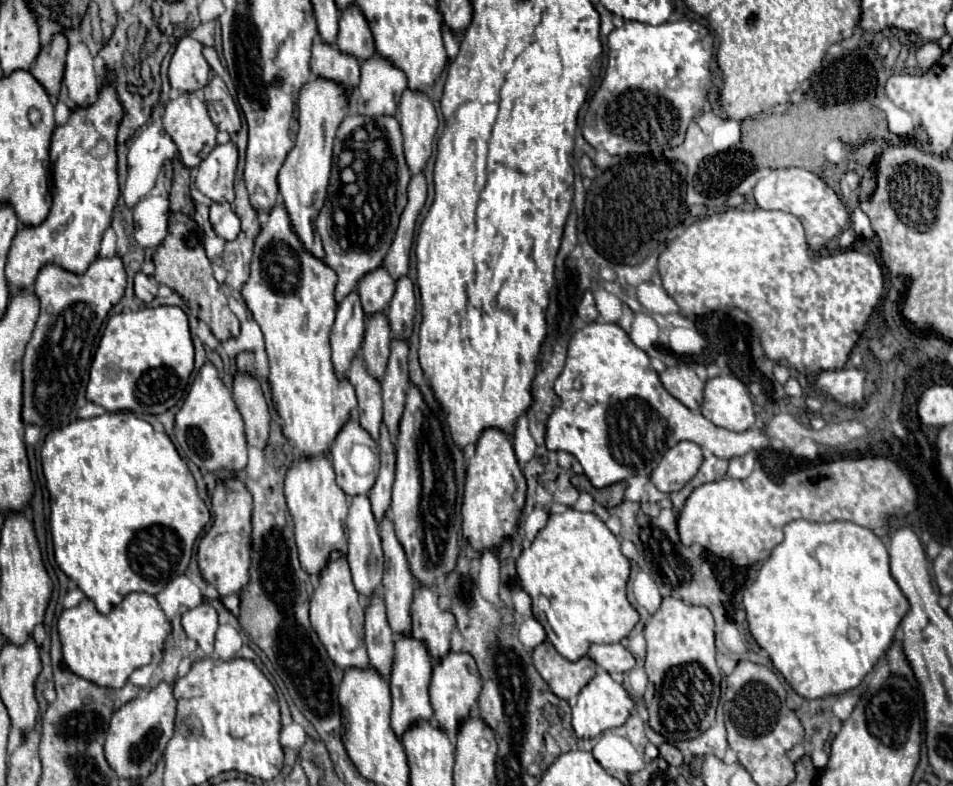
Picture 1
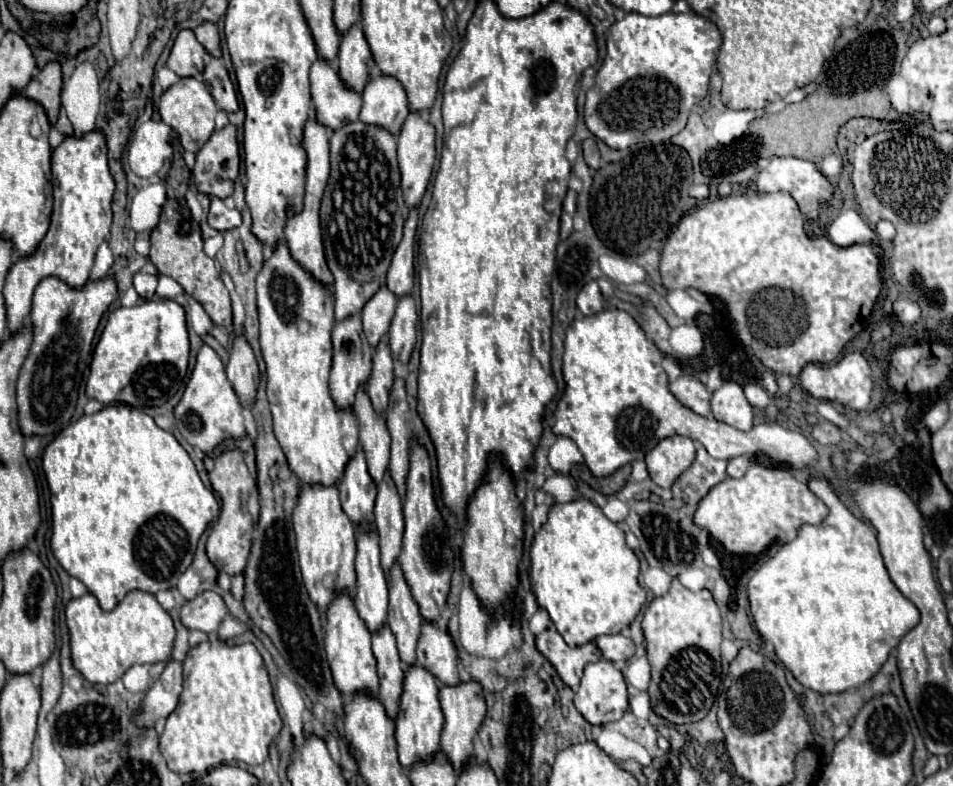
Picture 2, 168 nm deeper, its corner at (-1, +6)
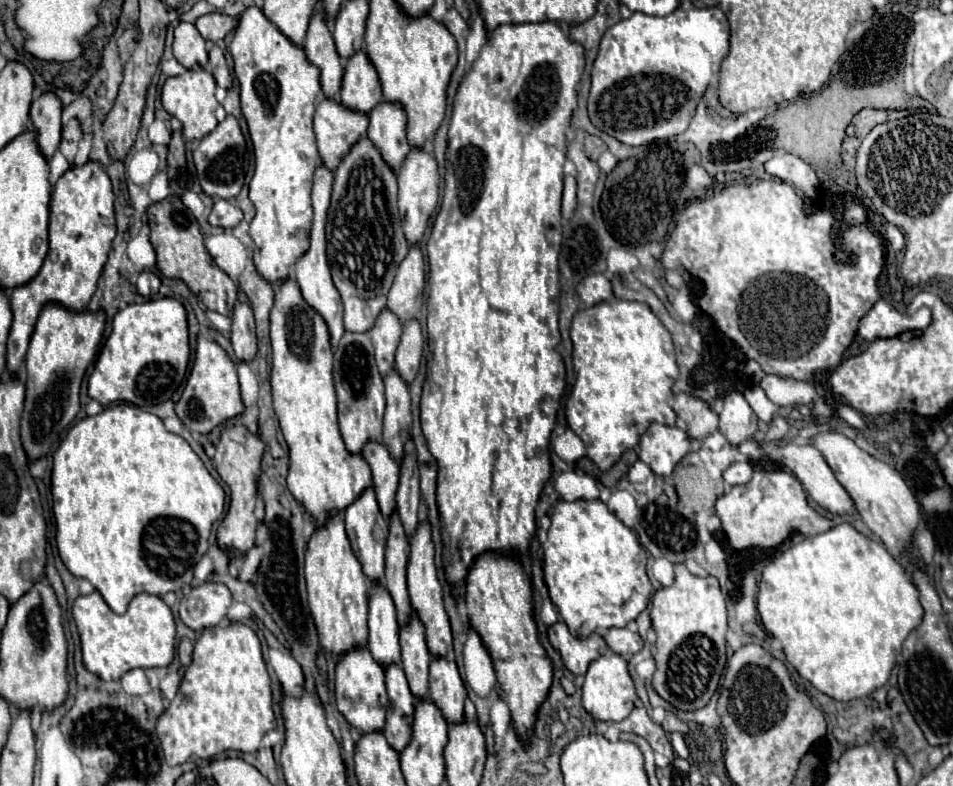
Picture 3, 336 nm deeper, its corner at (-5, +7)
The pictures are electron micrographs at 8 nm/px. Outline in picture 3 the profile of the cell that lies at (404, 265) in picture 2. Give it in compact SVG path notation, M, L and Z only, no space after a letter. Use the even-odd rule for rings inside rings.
M411 246L407 258L399 264L399 270L395 274L395 282L389 290L387 308L399 316L401 322L415 318L421 308L423 298L423 286L425 286L425 266L423 266L423 254L419 246Z

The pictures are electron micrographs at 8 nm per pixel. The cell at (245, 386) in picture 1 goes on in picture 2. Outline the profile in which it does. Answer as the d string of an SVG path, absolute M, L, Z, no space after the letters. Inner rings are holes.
M237 335L233 339L231 357L227 363L227 379L231 381L241 403L245 407L251 407L257 385L259 385L259 369L245 335Z

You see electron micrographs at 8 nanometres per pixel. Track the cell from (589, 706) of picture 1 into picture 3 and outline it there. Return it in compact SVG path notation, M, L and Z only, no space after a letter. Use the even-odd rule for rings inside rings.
M607 652L607 654L603 654L603 658L597 658L595 662L591 662L591 666L585 674L585 682L583 682L581 704L593 718L603 720L603 722L625 720L629 716L629 712L635 708L635 704L633 704L635 698L637 698L635 686L629 676L627 662L619 654Z

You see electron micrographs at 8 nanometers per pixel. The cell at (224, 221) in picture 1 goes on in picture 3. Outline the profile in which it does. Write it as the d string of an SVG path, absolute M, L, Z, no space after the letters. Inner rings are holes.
M215 200L215 206L209 214L211 226L235 228L243 220L243 212L231 200Z

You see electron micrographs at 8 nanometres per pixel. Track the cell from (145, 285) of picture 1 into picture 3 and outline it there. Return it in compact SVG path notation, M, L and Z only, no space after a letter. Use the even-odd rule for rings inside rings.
M143 270L143 272L139 272L139 278L137 278L135 286L137 286L137 292L139 292L141 296L153 298L153 296L157 296L157 292L159 292L161 278L155 276L155 274L149 272L149 270Z

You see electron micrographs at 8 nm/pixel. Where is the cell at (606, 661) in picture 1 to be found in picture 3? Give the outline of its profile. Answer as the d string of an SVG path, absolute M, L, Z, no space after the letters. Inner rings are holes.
M609 628L605 632L605 642L607 646L619 654L619 656L627 656L627 654L637 654L643 648L643 640L637 632L629 632L627 628Z

